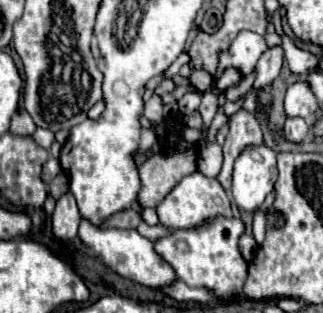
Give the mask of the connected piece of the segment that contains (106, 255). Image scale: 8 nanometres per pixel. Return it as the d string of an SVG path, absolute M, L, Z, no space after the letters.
M86 218L82 219L78 229L78 236L82 238L82 242L96 254L100 254L106 262L106 266L110 266L114 272L118 272L120 276L138 282L142 286L148 288L164 288L164 286L172 286L176 280L176 272L172 270L172 266L168 266L168 262L164 262L164 258L160 258L160 254L156 254L154 244L140 236L138 230L100 230L98 226L92 226Z

